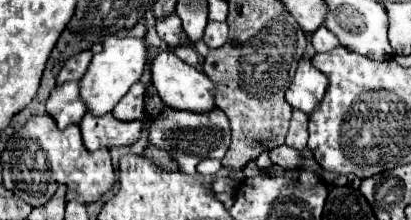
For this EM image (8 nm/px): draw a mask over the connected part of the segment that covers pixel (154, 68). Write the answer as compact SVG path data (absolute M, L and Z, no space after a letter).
M171 51L157 53L149 65L149 71L151 71L153 87L157 89L163 103L167 103L169 107L181 109L181 111L193 111L193 113L205 113L205 111L211 111L215 107L215 103L213 103L213 95L215 95L213 81L207 75L197 73L195 67L183 63L175 53L171 53Z

